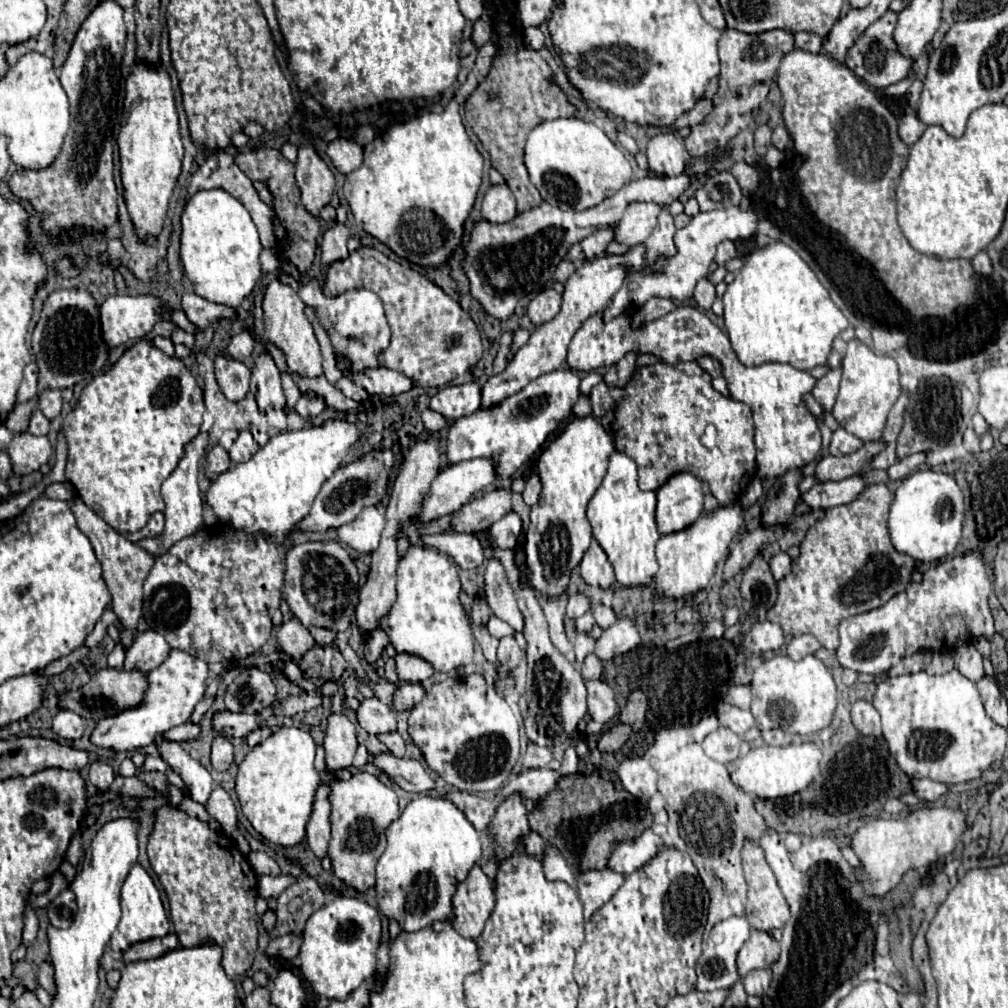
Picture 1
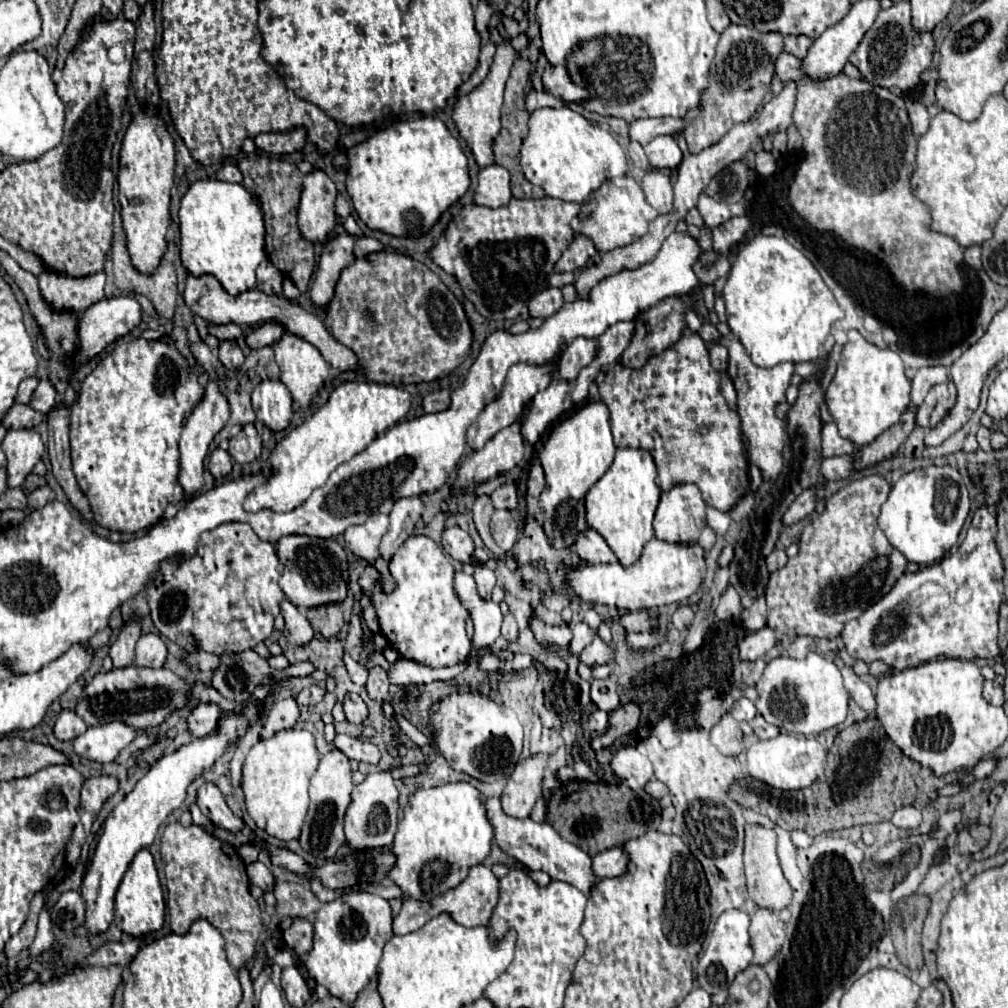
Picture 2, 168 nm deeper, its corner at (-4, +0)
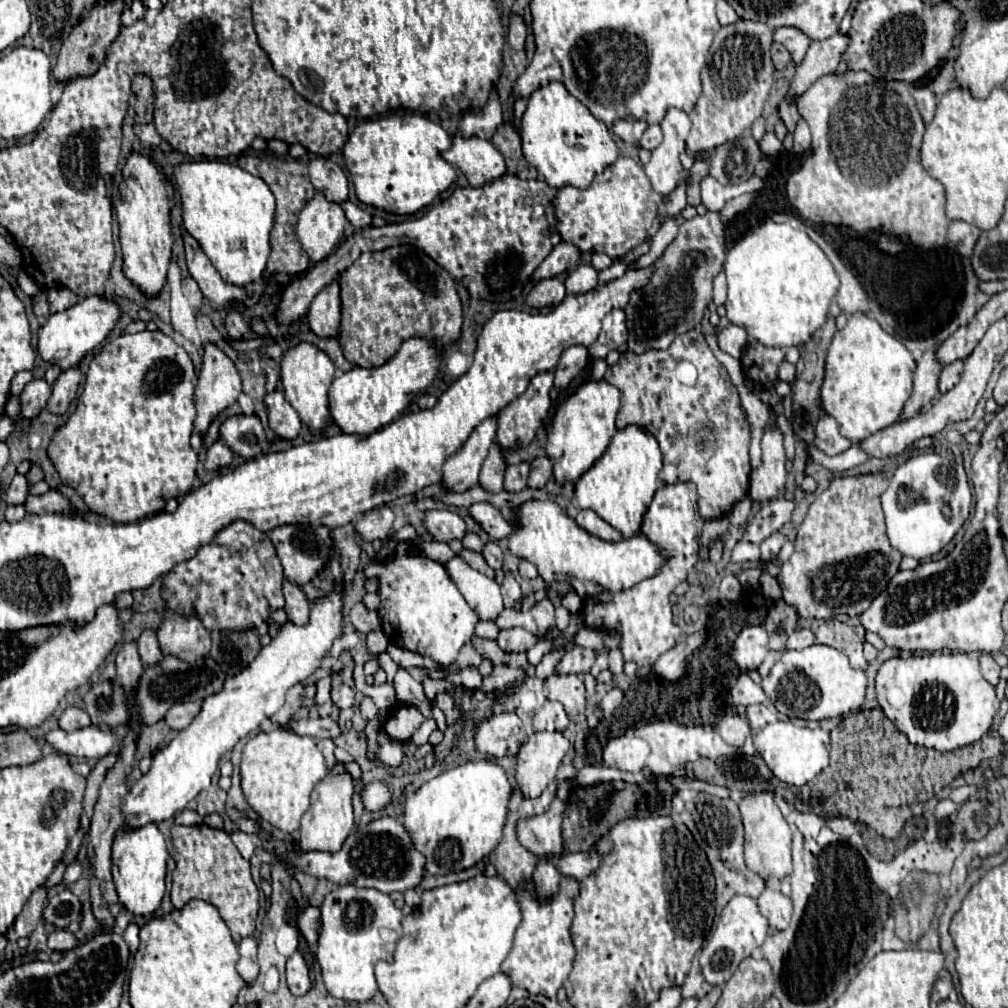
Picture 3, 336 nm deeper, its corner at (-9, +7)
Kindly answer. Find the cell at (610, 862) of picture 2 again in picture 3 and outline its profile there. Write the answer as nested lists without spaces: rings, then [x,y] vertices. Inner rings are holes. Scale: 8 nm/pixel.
[[[593,851],[587,853],[561,853],[555,861],[559,873],[563,877],[573,877],[577,881],[585,879],[593,869],[597,869],[599,865],[599,857]]]

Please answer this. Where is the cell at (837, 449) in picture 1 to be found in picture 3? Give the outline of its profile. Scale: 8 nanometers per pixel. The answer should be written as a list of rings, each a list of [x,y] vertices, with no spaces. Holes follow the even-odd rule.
[[[821,415],[821,419],[817,421],[813,443],[819,451],[823,451],[825,455],[831,455],[831,457],[839,455],[851,447],[851,441],[839,433],[837,421],[833,421],[833,417],[829,417],[829,415]]]

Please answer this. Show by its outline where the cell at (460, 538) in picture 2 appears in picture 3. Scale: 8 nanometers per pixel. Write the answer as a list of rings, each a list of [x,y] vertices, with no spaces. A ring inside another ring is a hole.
[[[447,509],[425,511],[423,525],[433,535],[433,539],[445,541],[445,543],[449,543],[451,539],[463,539],[465,529],[467,529],[465,521],[457,513],[447,511]]]

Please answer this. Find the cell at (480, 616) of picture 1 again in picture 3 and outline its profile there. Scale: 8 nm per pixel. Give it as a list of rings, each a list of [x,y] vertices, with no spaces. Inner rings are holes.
[[[489,541],[483,547],[483,557],[485,557],[489,567],[493,567],[495,571],[501,571],[501,567],[503,567],[503,551],[495,541]]]

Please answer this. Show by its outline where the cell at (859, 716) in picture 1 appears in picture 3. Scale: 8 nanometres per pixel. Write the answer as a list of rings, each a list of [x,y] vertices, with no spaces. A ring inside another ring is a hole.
[[[825,621],[817,631],[815,631],[817,643],[823,645],[831,645],[835,649],[839,649],[841,653],[845,653],[853,665],[861,665],[861,669],[867,667],[867,661],[863,657],[863,641],[857,637],[855,629],[849,627],[843,621]]]

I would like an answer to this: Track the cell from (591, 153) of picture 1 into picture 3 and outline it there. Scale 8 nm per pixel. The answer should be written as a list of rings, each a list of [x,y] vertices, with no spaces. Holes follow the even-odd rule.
[[[559,81],[547,83],[531,93],[519,135],[525,159],[537,169],[539,177],[545,177],[545,181],[555,189],[565,185],[585,189],[597,173],[603,173],[605,167],[619,157],[619,147],[615,145],[607,125],[595,119],[591,111]]]

